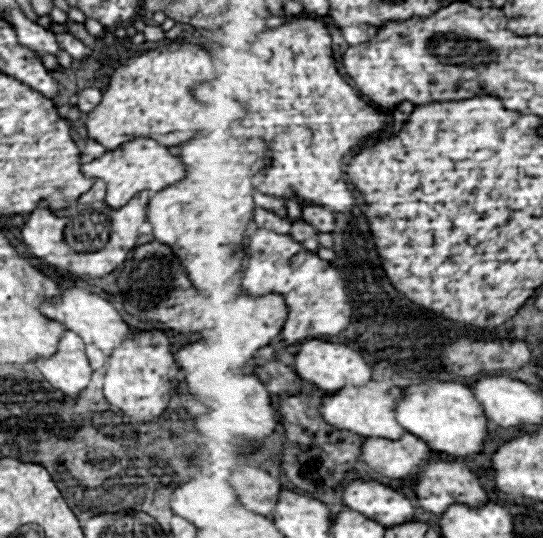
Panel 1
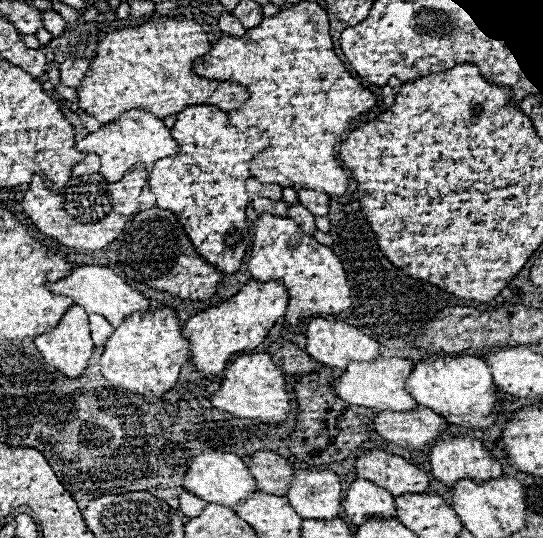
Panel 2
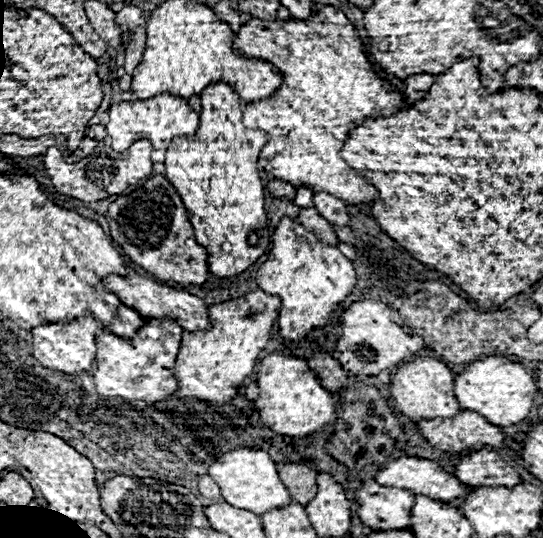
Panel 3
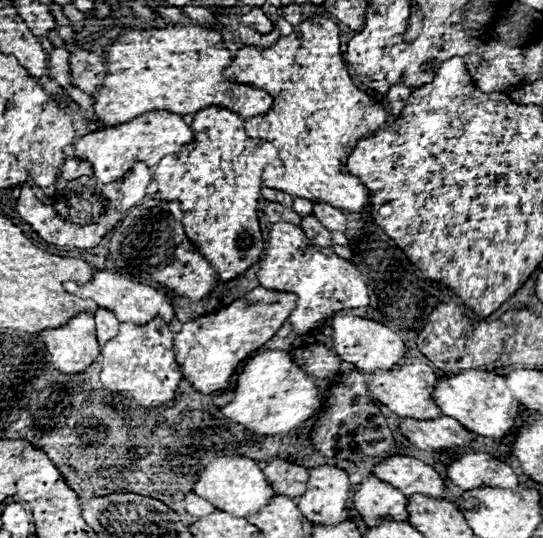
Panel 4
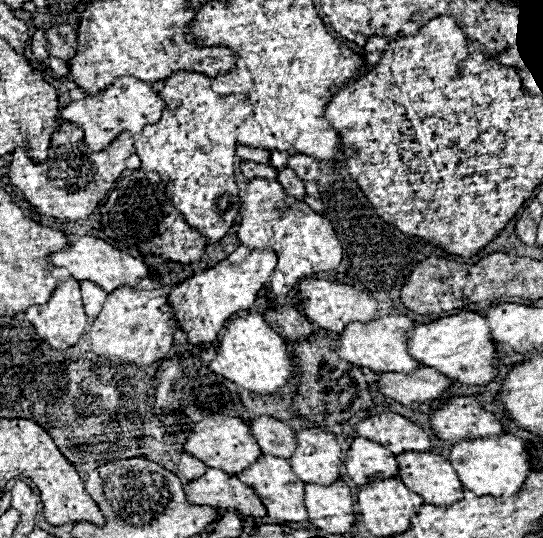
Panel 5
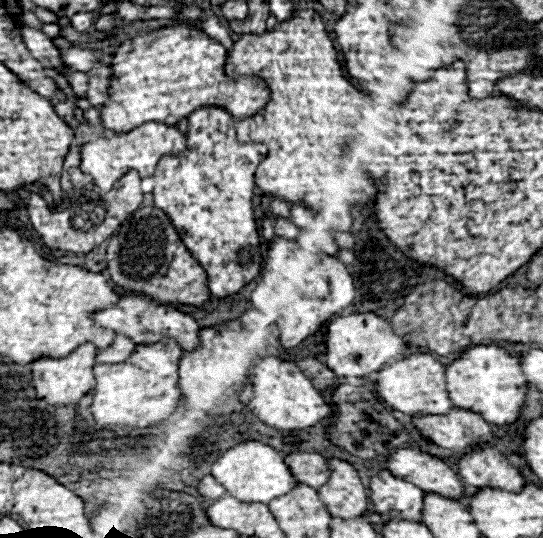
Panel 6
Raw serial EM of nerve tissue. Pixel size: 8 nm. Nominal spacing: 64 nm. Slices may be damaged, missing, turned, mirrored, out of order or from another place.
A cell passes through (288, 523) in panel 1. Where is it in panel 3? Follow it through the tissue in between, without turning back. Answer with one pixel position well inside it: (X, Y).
(329, 512)

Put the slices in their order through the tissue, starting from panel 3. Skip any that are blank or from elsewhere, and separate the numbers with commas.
3, 6, 4, 5, 2, 1

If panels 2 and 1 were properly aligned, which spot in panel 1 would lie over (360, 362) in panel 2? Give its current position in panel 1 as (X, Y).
(358, 388)

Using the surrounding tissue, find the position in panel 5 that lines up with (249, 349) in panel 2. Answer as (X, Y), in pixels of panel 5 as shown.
(240, 312)

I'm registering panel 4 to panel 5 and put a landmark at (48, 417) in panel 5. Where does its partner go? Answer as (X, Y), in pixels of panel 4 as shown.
(46, 439)

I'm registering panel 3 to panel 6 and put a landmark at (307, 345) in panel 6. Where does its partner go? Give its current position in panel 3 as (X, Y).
(311, 332)

